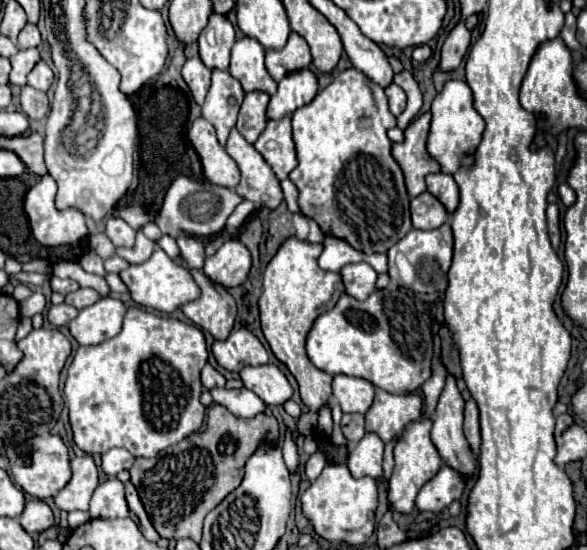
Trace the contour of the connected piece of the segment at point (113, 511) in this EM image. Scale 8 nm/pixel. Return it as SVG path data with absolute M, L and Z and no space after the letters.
M108 479L100 483L90 501L92 519L114 519L128 517L128 505L124 499L124 485L118 479Z

